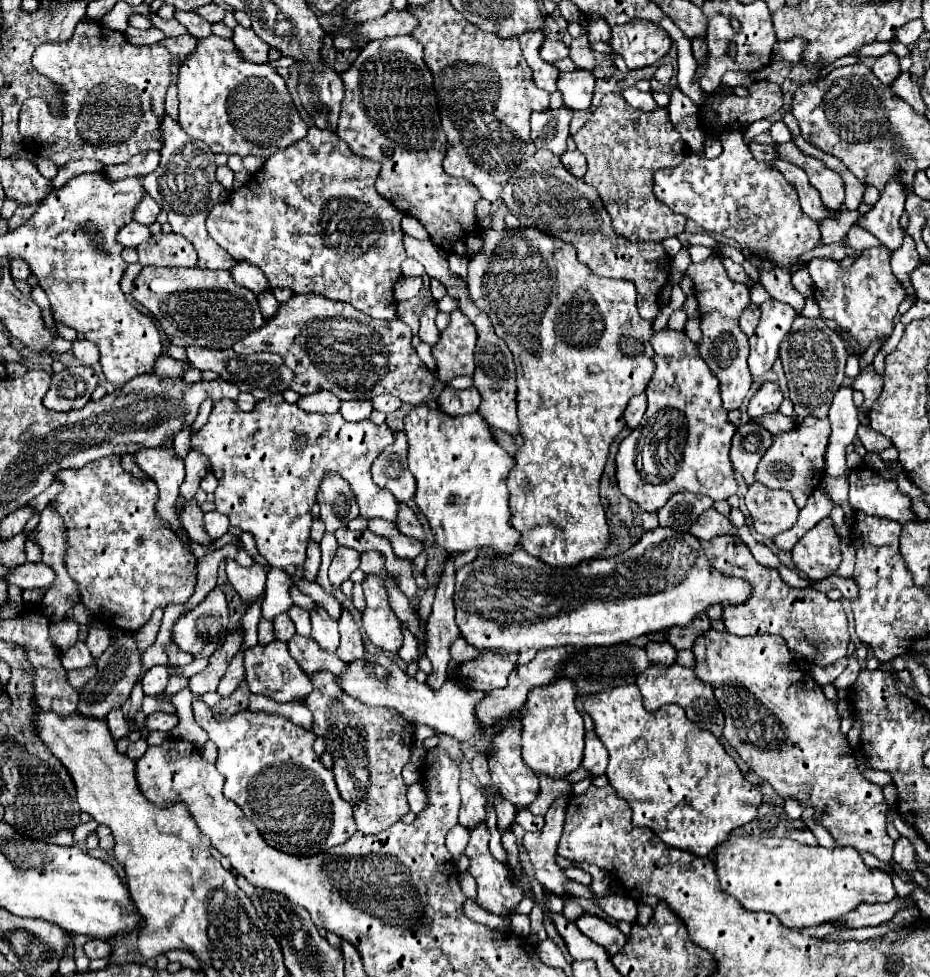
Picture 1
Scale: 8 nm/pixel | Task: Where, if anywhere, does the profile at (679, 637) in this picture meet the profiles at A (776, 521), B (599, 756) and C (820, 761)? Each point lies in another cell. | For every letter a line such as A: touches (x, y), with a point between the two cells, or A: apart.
A: apart
B: apart
C: touches (698, 636)

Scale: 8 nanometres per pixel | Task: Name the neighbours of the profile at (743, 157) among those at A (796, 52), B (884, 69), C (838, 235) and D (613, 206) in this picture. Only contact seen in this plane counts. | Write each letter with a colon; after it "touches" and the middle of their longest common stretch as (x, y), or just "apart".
A: apart
B: apart
C: touches (819, 231)
D: touches (654, 192)

